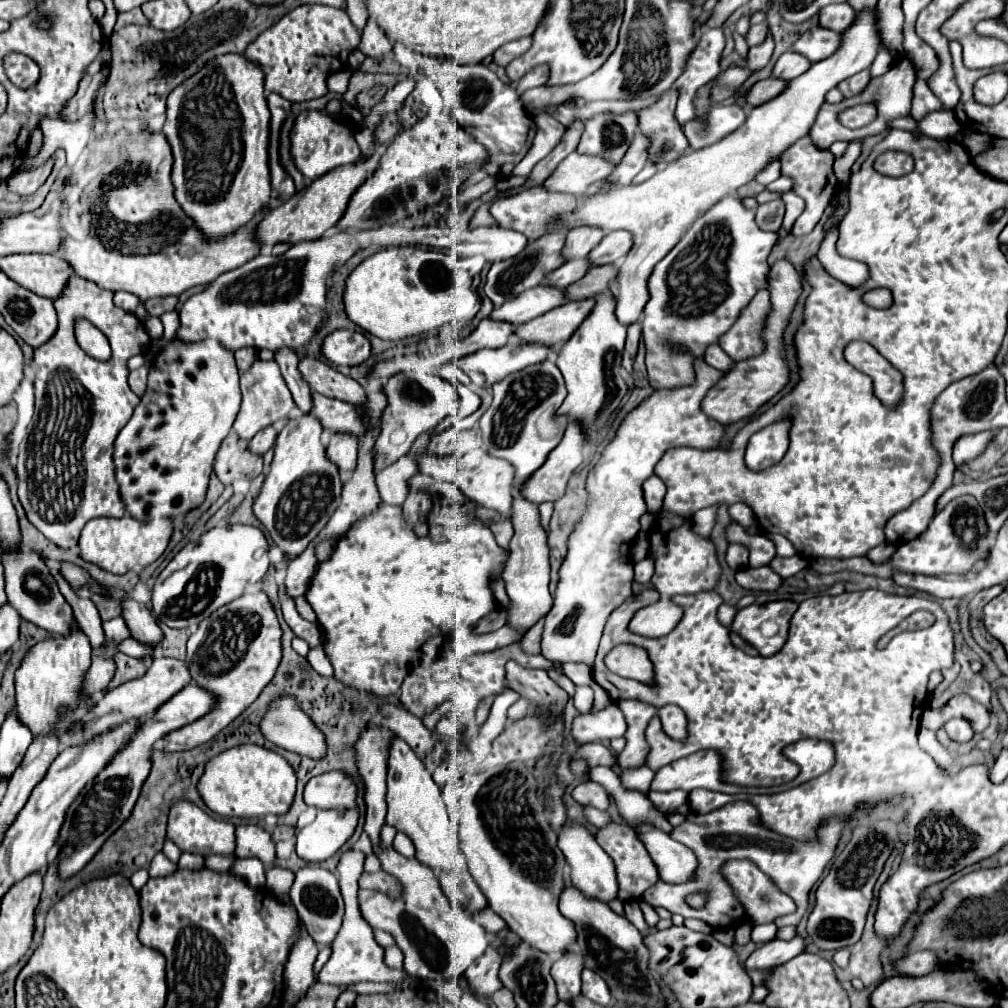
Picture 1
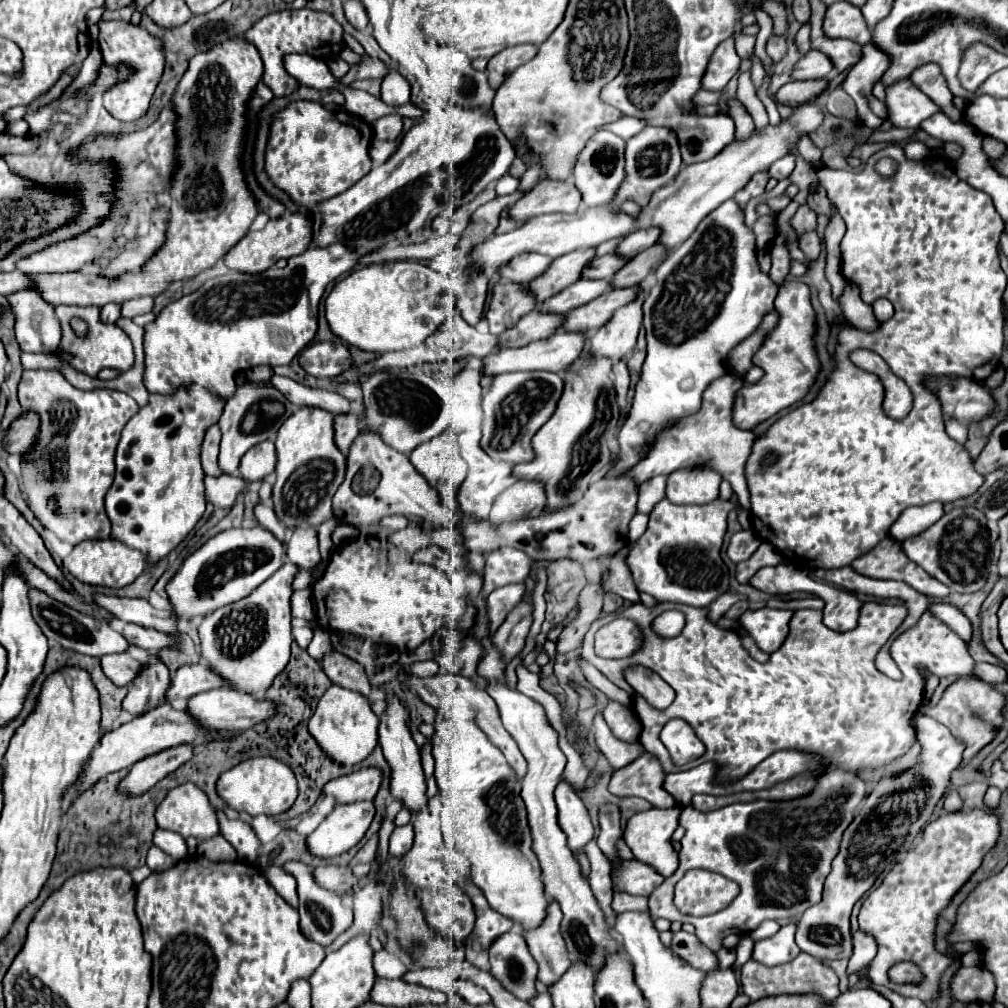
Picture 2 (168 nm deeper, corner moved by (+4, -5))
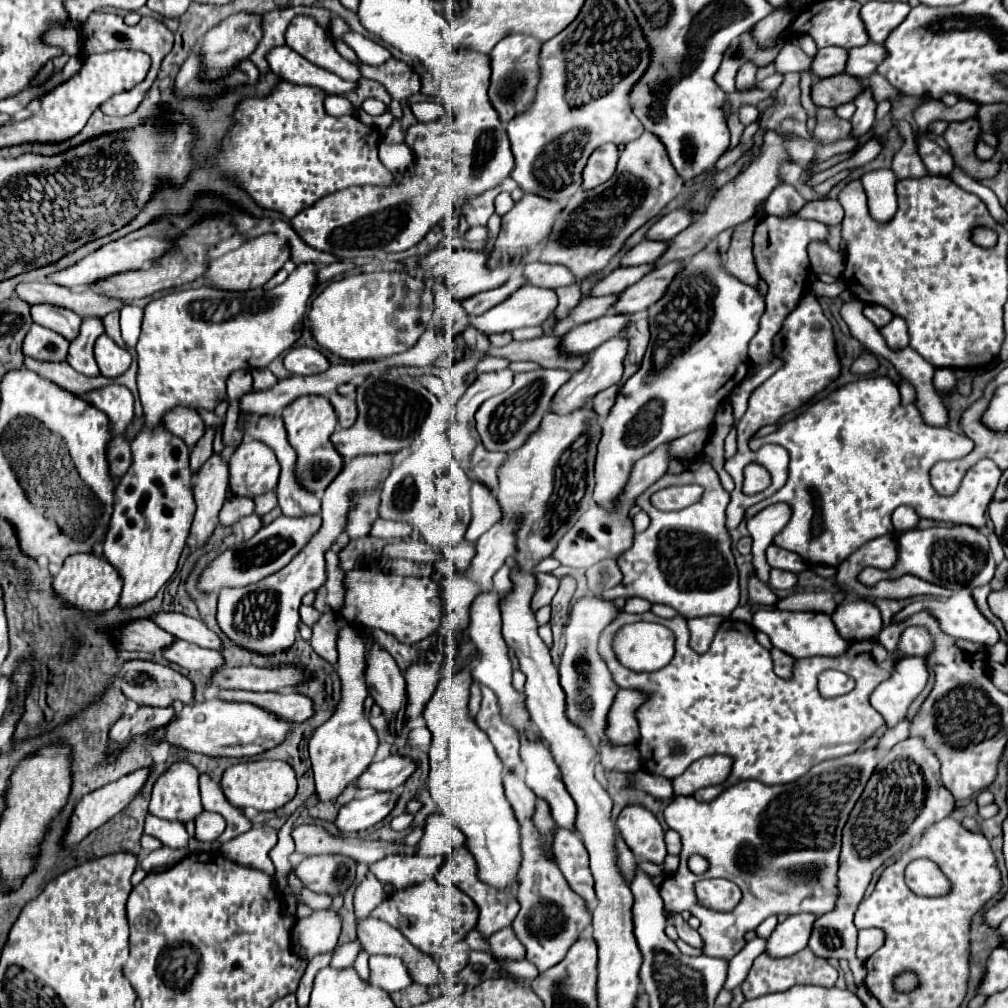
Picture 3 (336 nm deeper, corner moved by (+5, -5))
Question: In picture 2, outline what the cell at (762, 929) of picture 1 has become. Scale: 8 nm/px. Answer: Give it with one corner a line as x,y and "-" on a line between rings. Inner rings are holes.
742,935
740,941
738,941
738,947
736,947
736,953
738,953
736,967
742,967
742,965
752,957
752,949
754,949
752,937
750,937
750,935

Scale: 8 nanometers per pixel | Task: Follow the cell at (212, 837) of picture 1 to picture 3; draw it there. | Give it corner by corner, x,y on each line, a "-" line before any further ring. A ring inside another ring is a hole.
175,761
153,785
149,813
161,819
187,823
203,811
199,797
199,771
187,761

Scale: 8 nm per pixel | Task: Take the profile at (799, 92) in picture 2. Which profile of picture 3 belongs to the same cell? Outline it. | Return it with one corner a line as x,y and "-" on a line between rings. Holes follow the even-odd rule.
841,73
827,79
817,79
813,83
813,103
821,107
839,107
843,103
851,103
859,91
863,91
863,81
851,79
851,75

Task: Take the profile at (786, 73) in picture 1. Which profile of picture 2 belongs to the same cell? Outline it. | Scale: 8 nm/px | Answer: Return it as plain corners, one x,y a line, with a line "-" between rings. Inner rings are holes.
808,51
806,55
800,57
800,61
792,69
792,81
798,79
822,79
832,73
832,63
824,53
818,51

